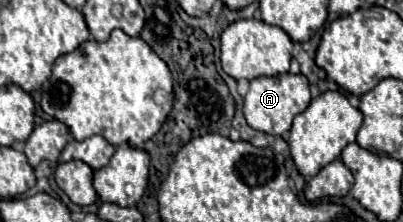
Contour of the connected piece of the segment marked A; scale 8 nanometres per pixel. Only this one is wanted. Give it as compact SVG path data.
M282 73L276 77L254 77L250 81L250 89L244 97L244 117L246 123L258 131L264 131L268 135L284 135L290 131L292 119L296 113L302 113L310 105L312 97L308 91L308 79L298 73Z

